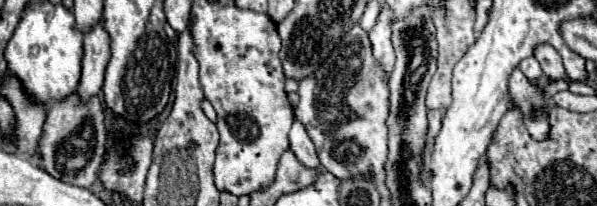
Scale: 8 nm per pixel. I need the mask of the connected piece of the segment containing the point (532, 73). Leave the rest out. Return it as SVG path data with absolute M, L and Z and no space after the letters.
M536 57L524 59L518 67L520 67L520 71L522 71L530 81L538 81L538 79L542 77L542 67L540 67L540 63L536 61Z

